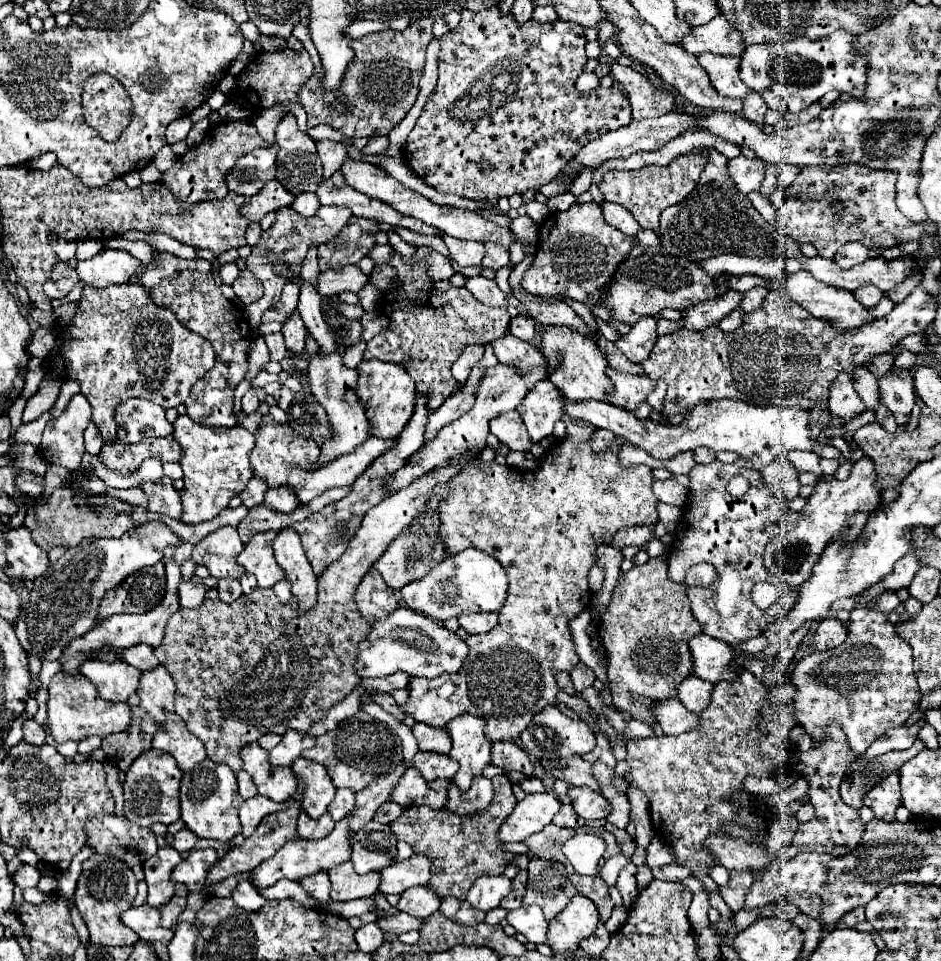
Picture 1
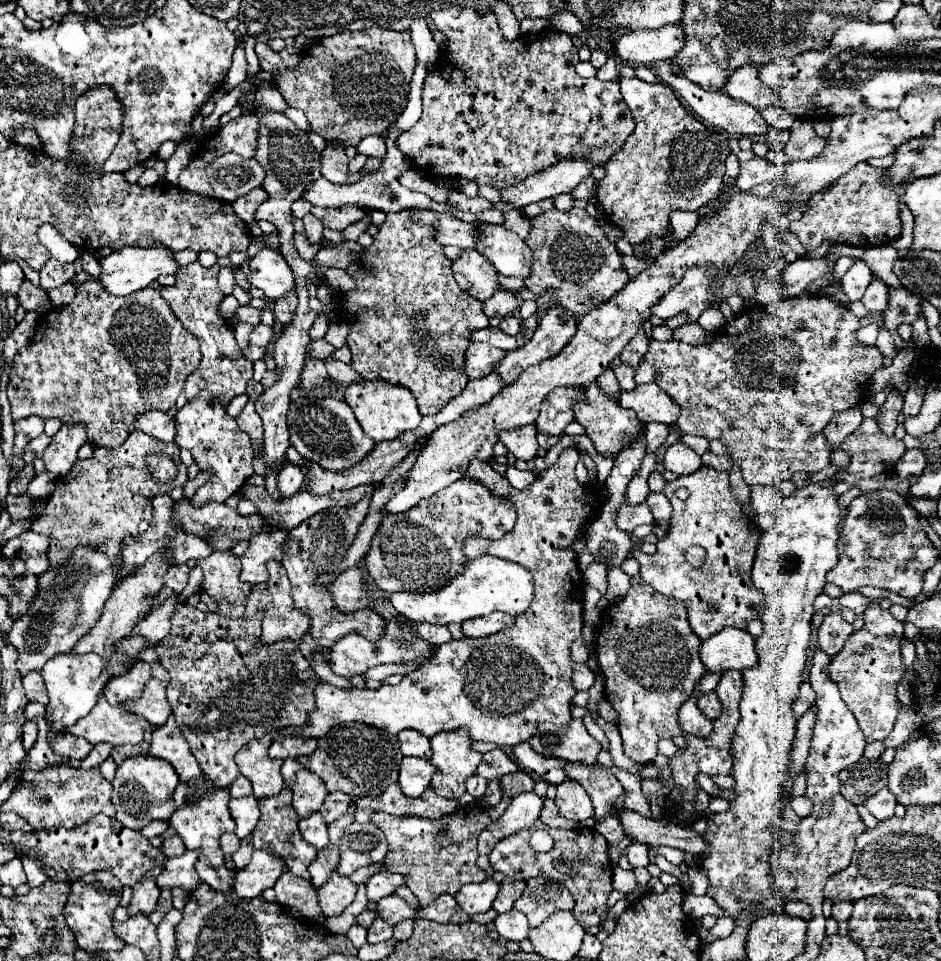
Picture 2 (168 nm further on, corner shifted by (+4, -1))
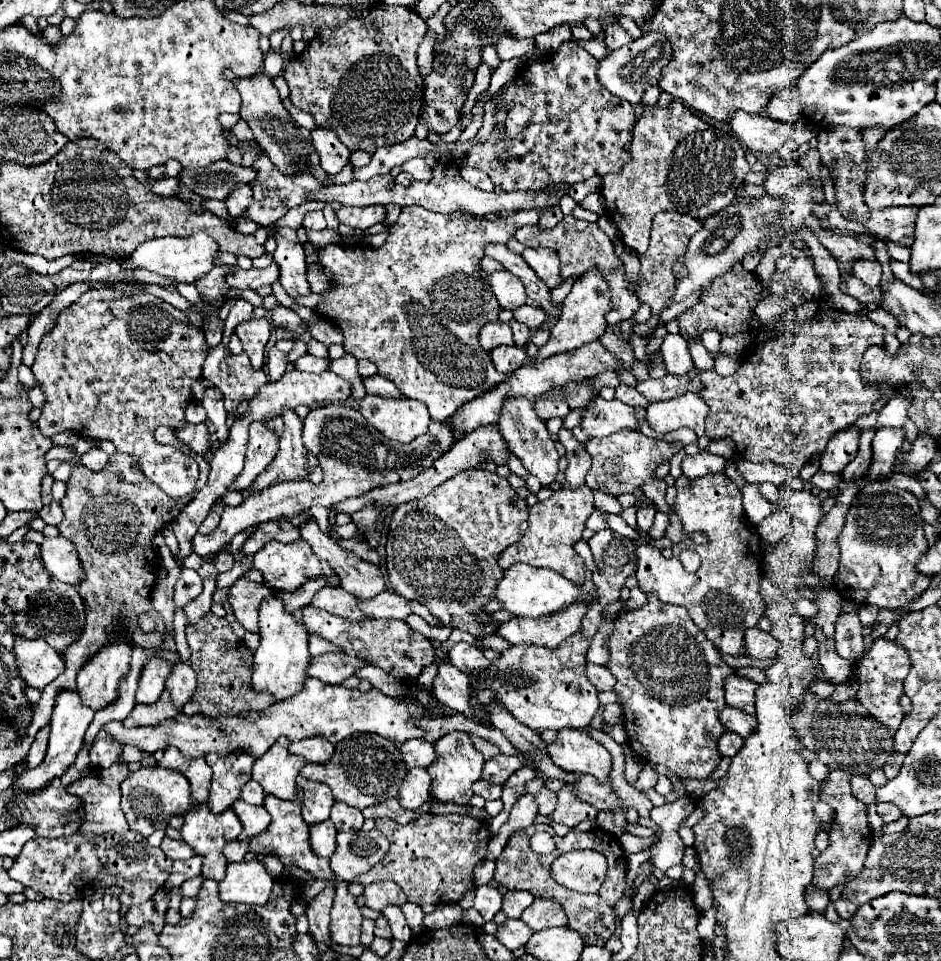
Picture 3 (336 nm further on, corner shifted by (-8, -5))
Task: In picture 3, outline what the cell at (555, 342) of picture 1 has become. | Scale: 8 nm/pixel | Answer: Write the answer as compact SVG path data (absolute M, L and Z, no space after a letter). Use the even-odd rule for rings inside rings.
M622 430L618 434L610 434L606 438L590 438L584 444L584 448L592 456L592 468L586 474L586 484L592 490L602 490L610 496L620 496L620 494L634 492L636 488L640 488L646 498L656 502L660 512L670 512L670 506L664 500L668 486L662 478L654 476L654 470L656 470L656 466L668 462L678 450L682 450L684 444L680 444L680 442L670 444L670 442L664 442L664 440L648 438L640 432Z

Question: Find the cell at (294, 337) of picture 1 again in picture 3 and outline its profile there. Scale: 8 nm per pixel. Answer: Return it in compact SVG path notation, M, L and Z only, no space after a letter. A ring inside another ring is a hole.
M274 228L274 240L278 244L272 258L280 266L280 282L290 298L308 296L310 288L306 282L304 248L294 228Z

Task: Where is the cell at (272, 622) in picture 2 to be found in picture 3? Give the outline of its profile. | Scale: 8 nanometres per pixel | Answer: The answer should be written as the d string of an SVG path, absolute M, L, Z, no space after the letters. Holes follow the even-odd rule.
M278 596L266 598L266 602L260 606L260 646L254 654L252 664L252 690L272 694L276 702L288 700L302 690L308 662L308 630L304 624L294 622L294 616L284 610L284 604Z

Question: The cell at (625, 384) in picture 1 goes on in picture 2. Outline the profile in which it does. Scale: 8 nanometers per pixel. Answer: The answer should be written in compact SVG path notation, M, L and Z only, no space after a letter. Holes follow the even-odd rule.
M654 382L636 386L634 390L620 390L620 404L624 408L632 408L638 420L646 424L664 422L670 426L676 422L680 412L680 408L670 400L670 396Z

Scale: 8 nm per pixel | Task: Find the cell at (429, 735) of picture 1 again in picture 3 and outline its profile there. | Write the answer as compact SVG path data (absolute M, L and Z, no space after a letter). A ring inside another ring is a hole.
M414 738L414 740L404 742L400 746L400 754L404 758L406 768L428 768L436 758L434 746L422 738Z

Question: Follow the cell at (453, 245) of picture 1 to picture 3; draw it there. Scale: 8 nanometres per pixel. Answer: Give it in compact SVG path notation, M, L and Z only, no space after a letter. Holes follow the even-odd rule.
M508 270L494 272L490 282L492 282L492 290L494 290L494 294L496 294L502 308L516 310L518 306L526 304L524 284L514 274L510 274Z

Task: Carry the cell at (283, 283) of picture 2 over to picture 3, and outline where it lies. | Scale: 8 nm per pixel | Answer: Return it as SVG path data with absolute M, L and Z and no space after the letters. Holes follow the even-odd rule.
M272 262L268 268L250 268L250 270L242 270L240 266L230 266L228 274L226 274L226 282L230 288L252 288L258 290L264 284L274 284L278 280L280 272L276 262Z

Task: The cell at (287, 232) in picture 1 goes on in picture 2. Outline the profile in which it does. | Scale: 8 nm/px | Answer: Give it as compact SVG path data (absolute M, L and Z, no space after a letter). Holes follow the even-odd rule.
M340 206L340 208L312 208L312 214L324 222L330 230L344 230L346 226L364 218L364 210L360 206Z

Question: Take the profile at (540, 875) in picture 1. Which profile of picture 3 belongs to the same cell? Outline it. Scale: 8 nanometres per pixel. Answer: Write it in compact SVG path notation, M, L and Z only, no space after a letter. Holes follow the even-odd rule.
M536 898L530 908L524 910L522 920L536 932L544 928L554 928L554 926L566 926L566 914L556 902L546 900L546 898Z

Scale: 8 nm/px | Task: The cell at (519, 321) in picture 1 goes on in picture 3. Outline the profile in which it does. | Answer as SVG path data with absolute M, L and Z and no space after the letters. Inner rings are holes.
M510 320L510 328L512 328L512 332L514 332L514 344L516 346L526 346L528 342L530 342L530 330L528 330L528 326L524 326L524 324L520 324L520 322L516 322L516 320Z

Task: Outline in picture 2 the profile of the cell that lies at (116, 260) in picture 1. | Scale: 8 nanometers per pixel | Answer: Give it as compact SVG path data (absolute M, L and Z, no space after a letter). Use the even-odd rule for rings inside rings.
M124 246L120 250L114 250L106 258L100 258L100 282L112 296L128 296L136 290L146 288L152 284L160 274L176 274L178 264L172 260L172 252L164 246L154 248L138 248L138 246Z

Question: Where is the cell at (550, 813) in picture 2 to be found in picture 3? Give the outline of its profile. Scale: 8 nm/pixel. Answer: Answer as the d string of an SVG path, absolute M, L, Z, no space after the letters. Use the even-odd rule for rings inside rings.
M546 786L536 794L536 804L538 804L538 814L550 816L556 808L556 794L550 792Z

